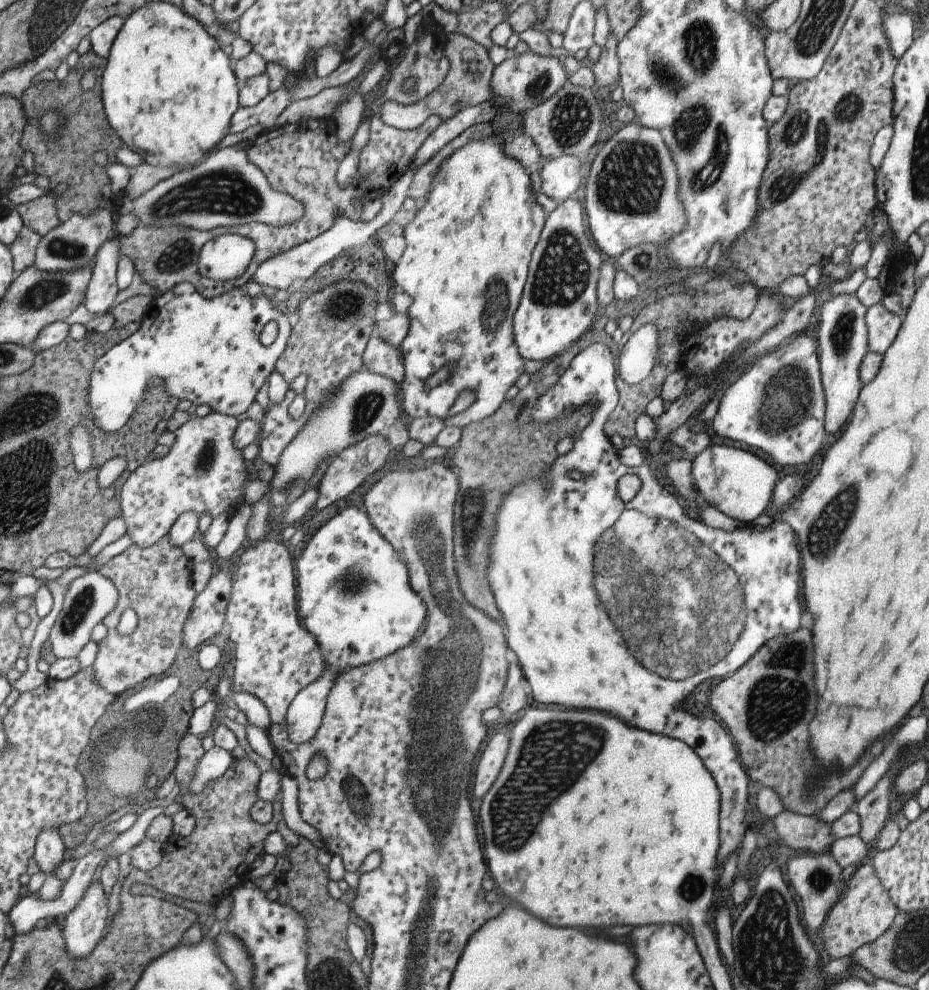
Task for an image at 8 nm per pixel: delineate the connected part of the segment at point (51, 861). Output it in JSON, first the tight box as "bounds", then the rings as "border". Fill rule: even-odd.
{"bounds":[35,827,67,876],"border":[[[56,827],[44,830],[36,842],[35,861],[39,871],[45,876],[55,873],[63,861],[67,860],[66,852],[67,848],[59,830]]]}

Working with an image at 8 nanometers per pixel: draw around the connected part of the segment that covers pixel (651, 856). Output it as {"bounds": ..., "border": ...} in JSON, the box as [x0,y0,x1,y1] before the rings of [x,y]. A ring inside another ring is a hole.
{"bounds":[479,707,720,928],"border":[[[526,707],[525,712],[521,712],[521,717],[515,720],[511,735],[509,738],[507,758],[505,764],[497,776],[497,780],[493,782],[491,790],[487,790],[487,794],[481,800],[479,806],[479,822],[481,822],[481,834],[483,834],[483,850],[485,850],[486,870],[495,881],[495,887],[499,888],[507,898],[511,898],[513,902],[517,902],[521,908],[525,908],[529,914],[533,914],[535,918],[549,922],[549,926],[571,926],[571,928],[603,928],[603,926],[615,926],[615,924],[627,924],[627,926],[639,926],[639,924],[669,924],[677,925],[681,920],[687,920],[691,926],[699,926],[705,920],[705,912],[711,905],[711,895],[713,890],[717,889],[717,876],[720,871],[716,866],[716,854],[718,849],[718,820],[720,809],[720,794],[716,784],[713,782],[713,777],[705,770],[701,764],[700,758],[695,754],[692,748],[689,748],[683,742],[677,739],[671,740],[667,736],[659,736],[659,734],[649,734],[649,732],[641,732],[637,728],[629,728],[625,724],[621,724],[619,720],[599,714],[599,712],[591,712],[591,710],[551,710],[551,708],[529,708]]]}

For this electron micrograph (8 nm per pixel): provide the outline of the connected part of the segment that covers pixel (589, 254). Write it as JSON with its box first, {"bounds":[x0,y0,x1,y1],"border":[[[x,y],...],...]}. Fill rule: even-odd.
{"bounds":[512,194,602,361],"border":[[[574,194],[558,202],[550,213],[546,213],[542,228],[539,242],[531,254],[529,272],[519,306],[513,313],[512,335],[514,345],[522,358],[544,361],[562,353],[575,343],[581,334],[595,326],[593,316],[598,307],[596,282],[602,262],[595,246],[591,246],[591,238],[585,236],[583,208]]]}

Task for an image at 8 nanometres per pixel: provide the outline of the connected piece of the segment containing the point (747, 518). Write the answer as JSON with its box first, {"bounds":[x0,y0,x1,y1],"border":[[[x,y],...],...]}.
{"bounds":[691,444,777,524],"border":[[[723,444],[704,448],[695,455],[691,466],[694,486],[703,504],[709,504],[743,524],[748,524],[763,512],[770,502],[773,487],[777,482],[777,472],[773,465],[748,451]]]}

